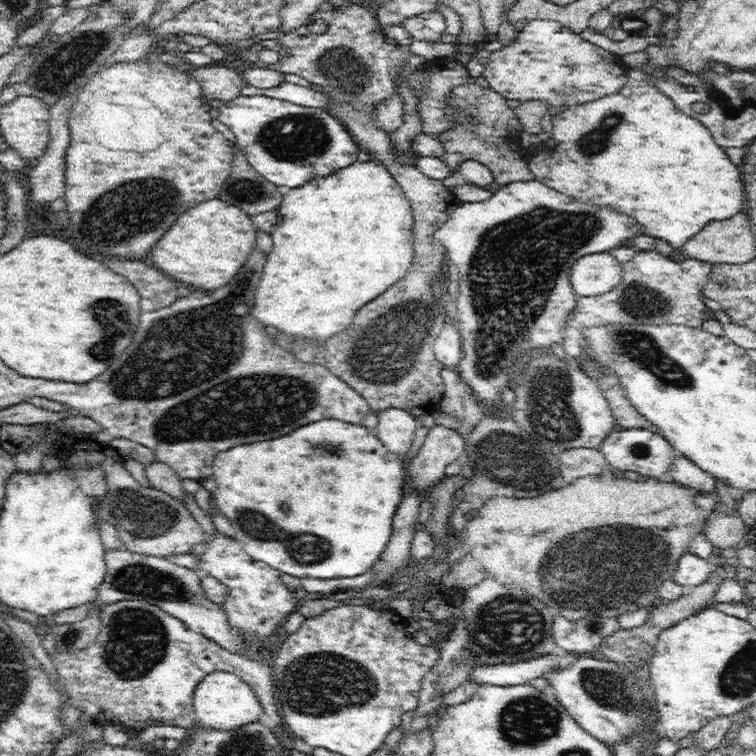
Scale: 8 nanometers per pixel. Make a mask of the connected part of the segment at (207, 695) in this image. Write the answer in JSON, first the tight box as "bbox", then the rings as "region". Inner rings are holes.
{"bbox":[193,670,263,730],"region":[[[225,670],[211,672],[202,678],[194,692],[193,707],[196,721],[216,730],[234,730],[238,726],[246,726],[256,722],[263,712],[259,699],[252,687],[236,673]]]}

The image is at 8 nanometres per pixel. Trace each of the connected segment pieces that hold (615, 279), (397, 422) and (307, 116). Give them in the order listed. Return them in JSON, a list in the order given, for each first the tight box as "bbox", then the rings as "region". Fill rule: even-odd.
[{"bbox":[570,251,623,297],"region":[[[606,251],[578,258],[572,266],[570,282],[577,296],[592,297],[618,286],[622,274],[623,264]]]},{"bbox":[375,408,417,457],"region":[[[388,408],[377,415],[375,434],[390,453],[403,457],[410,450],[417,428],[415,417],[409,411],[398,408]]]},{"bbox":[217,95,359,188],"region":[[[240,95],[234,100],[225,102],[222,106],[217,108],[219,115],[218,120],[220,120],[220,125],[225,126],[228,130],[231,130],[236,137],[236,142],[234,143],[236,151],[242,152],[246,155],[248,162],[266,179],[273,182],[278,186],[289,186],[290,188],[296,188],[300,185],[304,185],[314,177],[325,177],[329,174],[336,173],[338,169],[344,168],[345,166],[350,166],[358,156],[359,147],[355,139],[348,135],[348,132],[344,129],[342,124],[338,122],[332,113],[324,108],[312,108],[307,106],[302,106],[299,104],[294,104],[293,102],[288,102],[288,100],[280,100],[279,98],[272,98],[265,95],[254,95],[254,96],[244,96]]]}]

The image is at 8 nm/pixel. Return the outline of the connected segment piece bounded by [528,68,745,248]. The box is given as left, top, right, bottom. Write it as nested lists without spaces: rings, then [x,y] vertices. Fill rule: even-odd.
[[[638,69],[627,70],[627,82],[622,86],[622,90],[618,90],[616,94],[608,94],[598,100],[586,102],[586,104],[568,105],[568,108],[552,116],[553,135],[544,146],[549,151],[549,159],[534,160],[528,158],[530,170],[533,172],[538,181],[546,184],[550,188],[554,188],[560,193],[570,195],[574,199],[580,199],[586,203],[600,204],[600,206],[610,206],[618,212],[624,212],[628,216],[634,216],[642,228],[644,234],[650,236],[658,236],[658,239],[669,242],[671,248],[680,248],[683,244],[694,237],[694,234],[700,232],[708,222],[712,220],[728,220],[734,214],[742,212],[742,204],[745,202],[745,188],[743,185],[742,172],[738,171],[735,164],[730,162],[730,158],[724,154],[721,146],[716,146],[716,142],[712,140],[713,136],[710,130],[706,130],[704,125],[690,118],[690,115],[684,114],[675,106],[675,104],[663,93],[660,92],[652,82],[647,82],[647,75]]]

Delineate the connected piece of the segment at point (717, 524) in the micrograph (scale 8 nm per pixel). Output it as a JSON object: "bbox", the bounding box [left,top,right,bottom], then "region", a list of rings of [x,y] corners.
{"bbox":[703,511,749,548],"region":[[[724,511],[711,512],[705,520],[703,533],[713,546],[724,548],[737,548],[745,543],[749,527],[738,514],[732,515]]]}

